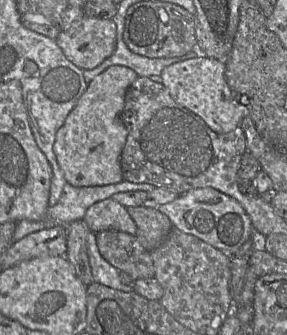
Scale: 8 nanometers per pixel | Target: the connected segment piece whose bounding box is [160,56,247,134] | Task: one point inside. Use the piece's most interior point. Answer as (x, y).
(199, 84)

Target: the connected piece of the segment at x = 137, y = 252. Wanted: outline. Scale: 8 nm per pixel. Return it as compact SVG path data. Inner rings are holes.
M102 230L95 234L101 256L112 266L134 280L154 277L152 256L135 235L117 230Z

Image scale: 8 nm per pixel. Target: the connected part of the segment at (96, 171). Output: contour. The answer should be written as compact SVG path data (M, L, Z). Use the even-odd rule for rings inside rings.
M113 65L97 75L80 96L76 105L56 132L53 151L66 182L74 187L103 186L123 181L121 153L127 139L127 129L122 120L125 95L138 75L126 66Z

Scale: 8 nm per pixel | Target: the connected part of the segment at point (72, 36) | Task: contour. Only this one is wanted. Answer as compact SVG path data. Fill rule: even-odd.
M84 15L62 29L56 43L71 63L81 70L91 70L114 53L116 25L112 19Z

